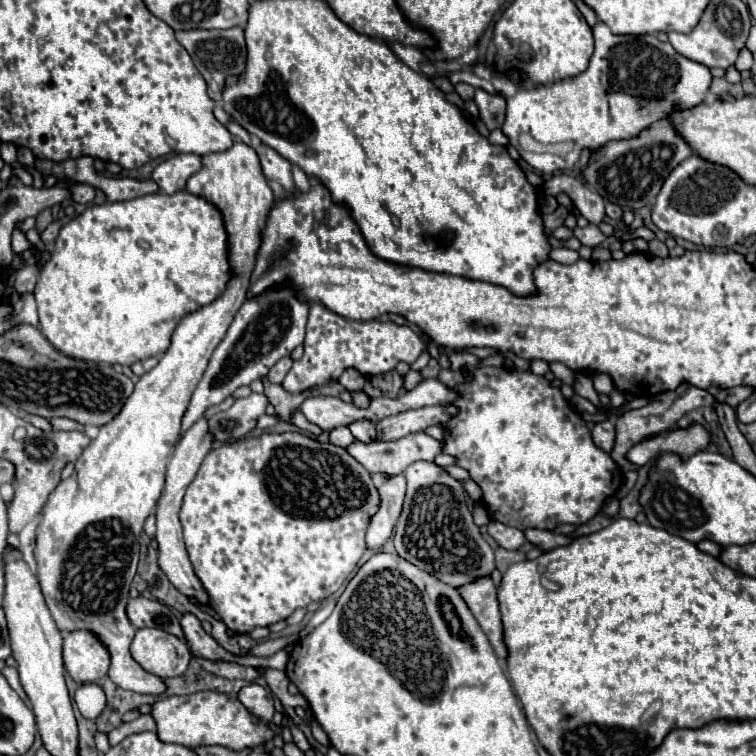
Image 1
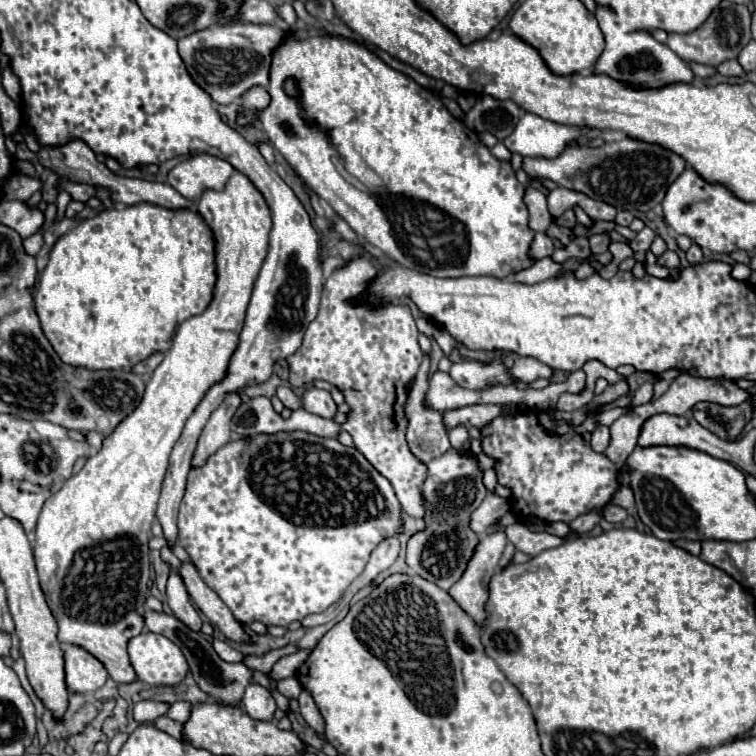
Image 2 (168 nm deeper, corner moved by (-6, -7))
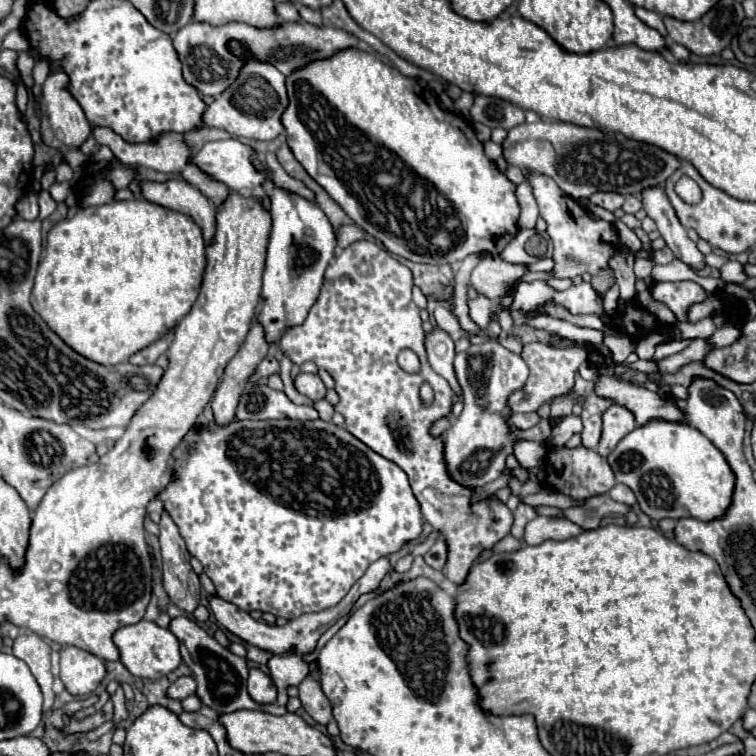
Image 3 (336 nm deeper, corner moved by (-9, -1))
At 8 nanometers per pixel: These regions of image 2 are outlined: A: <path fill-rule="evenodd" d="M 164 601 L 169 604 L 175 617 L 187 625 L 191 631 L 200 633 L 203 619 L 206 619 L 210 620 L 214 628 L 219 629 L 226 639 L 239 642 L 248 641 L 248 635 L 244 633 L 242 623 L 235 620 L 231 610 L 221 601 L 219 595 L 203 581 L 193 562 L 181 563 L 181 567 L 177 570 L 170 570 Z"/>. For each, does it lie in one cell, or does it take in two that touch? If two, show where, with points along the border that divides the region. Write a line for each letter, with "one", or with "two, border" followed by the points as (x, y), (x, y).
A: two, border (176, 570), (188, 593), (189, 600), (203, 618)

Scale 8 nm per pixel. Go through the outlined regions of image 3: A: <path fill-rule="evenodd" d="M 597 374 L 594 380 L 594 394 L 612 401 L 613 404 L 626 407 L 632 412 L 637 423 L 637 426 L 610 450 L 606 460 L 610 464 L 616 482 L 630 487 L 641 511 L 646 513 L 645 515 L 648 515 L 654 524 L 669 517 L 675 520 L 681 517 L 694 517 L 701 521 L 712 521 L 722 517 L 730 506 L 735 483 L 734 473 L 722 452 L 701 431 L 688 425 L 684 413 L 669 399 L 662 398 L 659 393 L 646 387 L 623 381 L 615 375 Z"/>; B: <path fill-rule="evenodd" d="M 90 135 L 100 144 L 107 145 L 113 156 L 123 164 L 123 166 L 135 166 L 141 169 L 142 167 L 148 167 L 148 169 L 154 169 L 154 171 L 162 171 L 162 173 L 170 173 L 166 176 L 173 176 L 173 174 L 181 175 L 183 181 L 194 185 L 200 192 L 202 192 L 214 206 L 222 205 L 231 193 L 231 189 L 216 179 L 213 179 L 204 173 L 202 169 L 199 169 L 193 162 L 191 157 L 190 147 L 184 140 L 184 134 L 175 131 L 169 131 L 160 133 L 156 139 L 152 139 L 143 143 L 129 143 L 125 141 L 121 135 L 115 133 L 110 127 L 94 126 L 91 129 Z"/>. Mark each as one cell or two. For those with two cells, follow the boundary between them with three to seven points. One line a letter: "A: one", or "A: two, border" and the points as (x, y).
A: two, border (685, 422), (651, 418), (644, 424), (637, 426)
B: one

